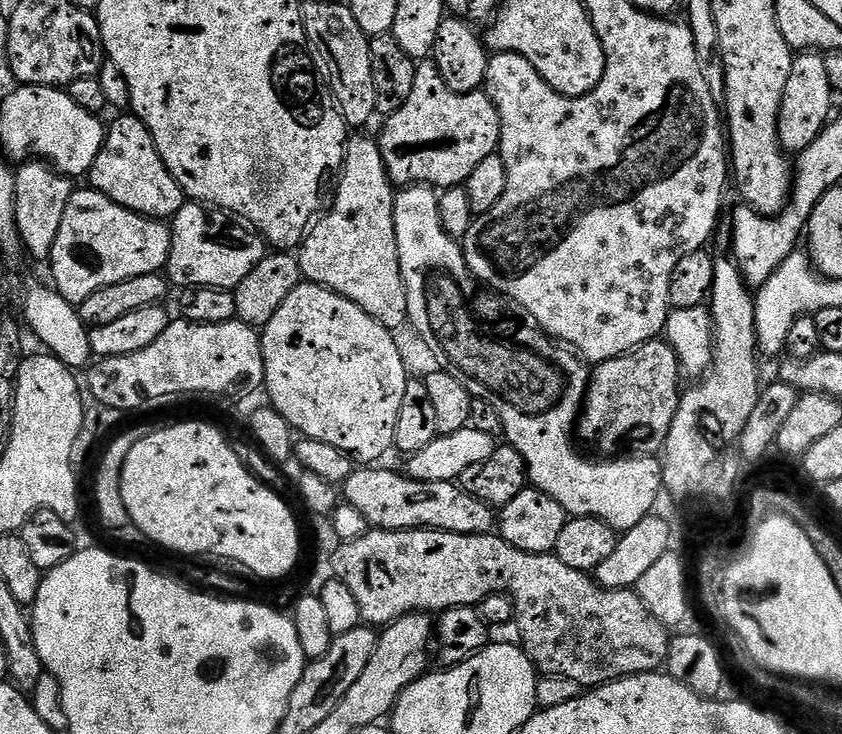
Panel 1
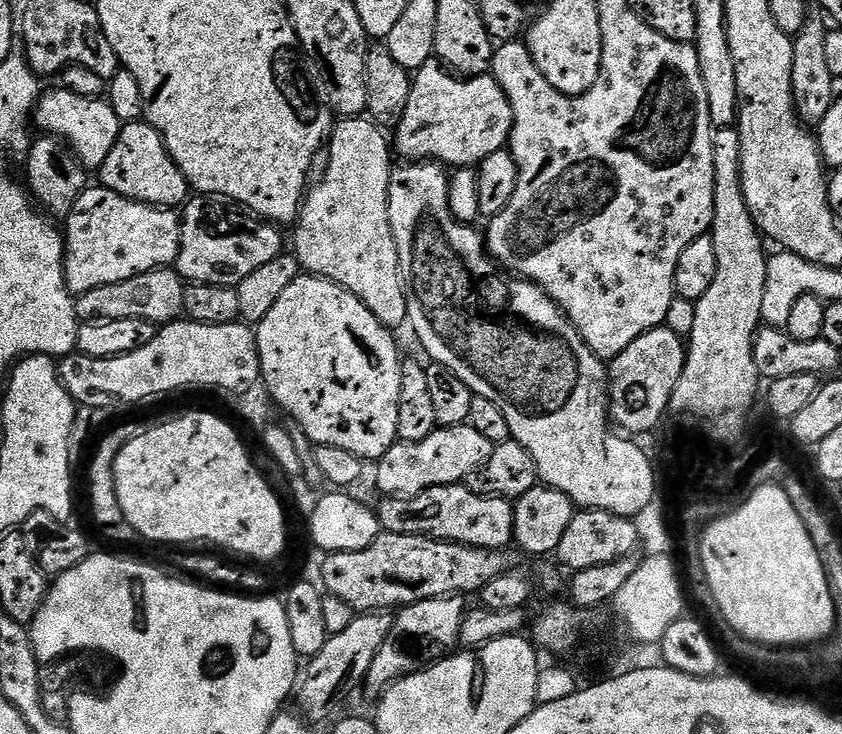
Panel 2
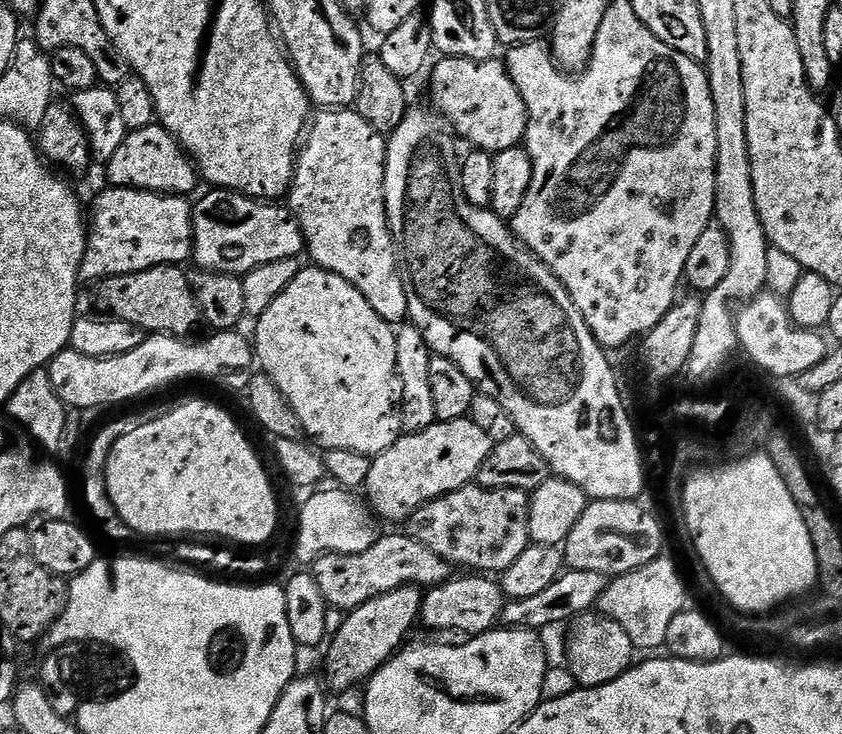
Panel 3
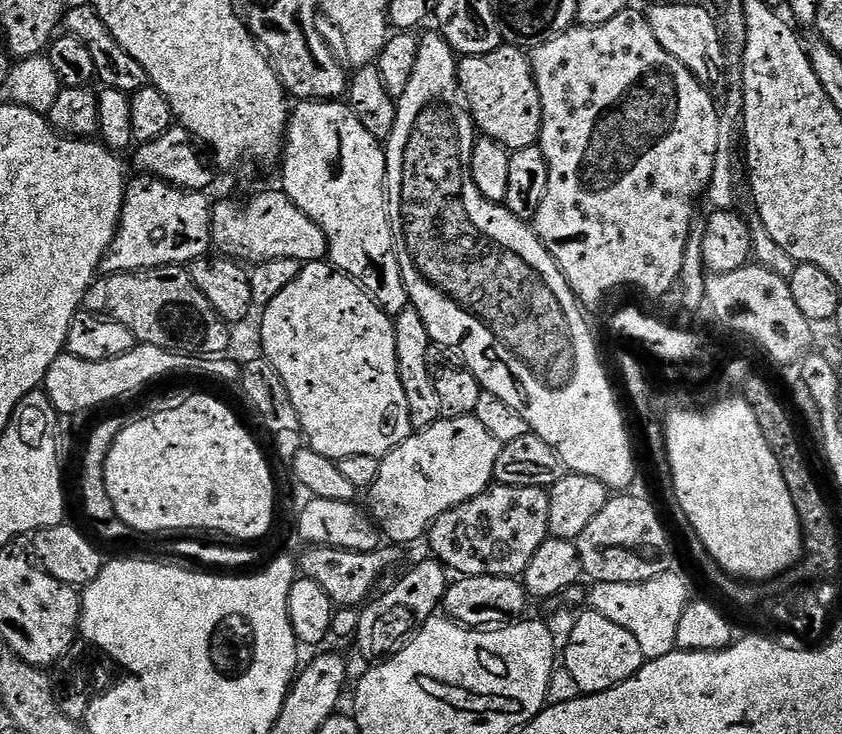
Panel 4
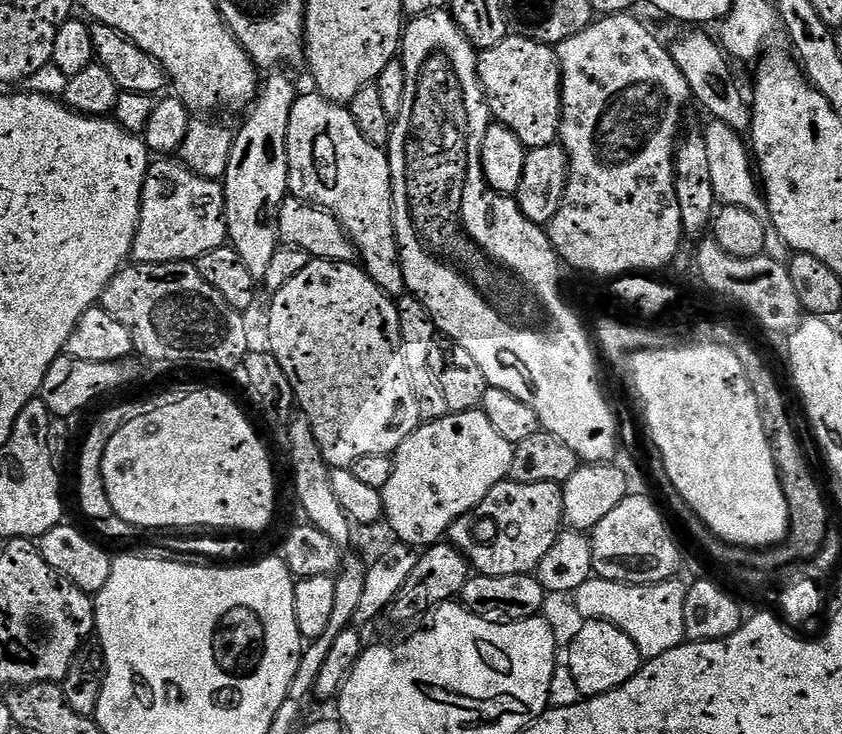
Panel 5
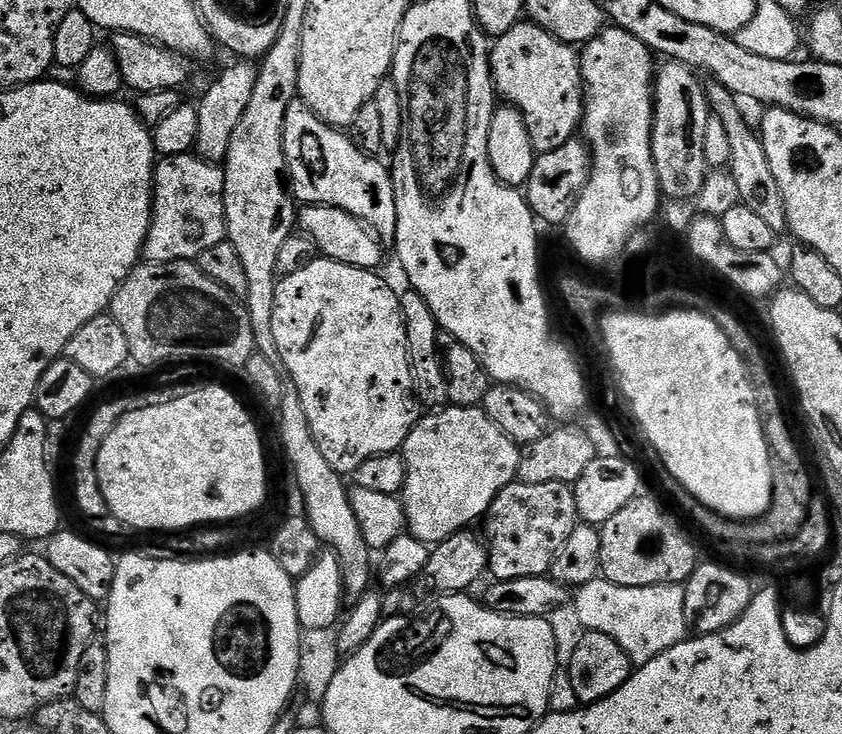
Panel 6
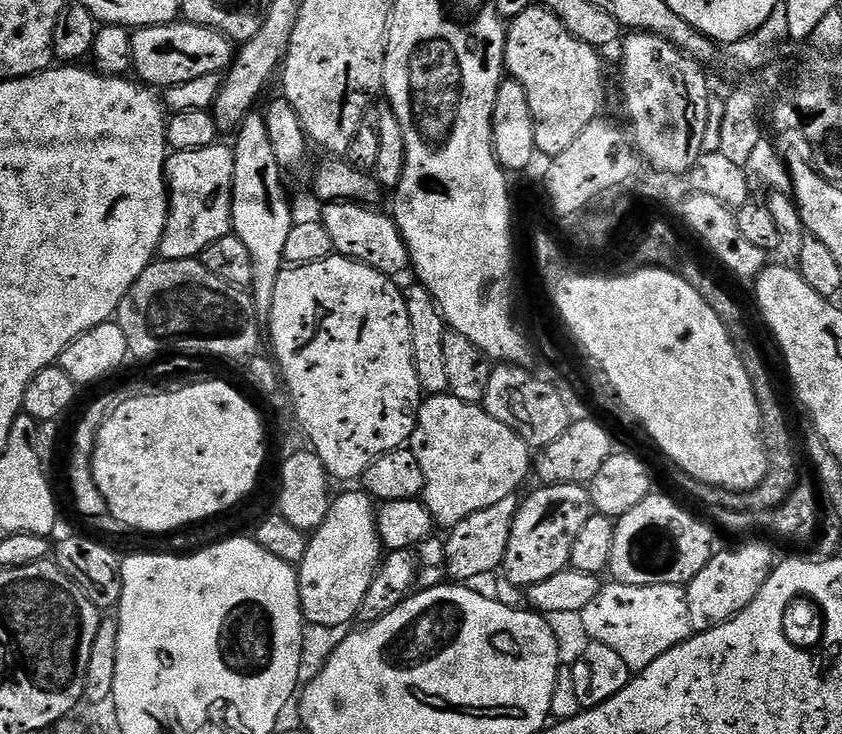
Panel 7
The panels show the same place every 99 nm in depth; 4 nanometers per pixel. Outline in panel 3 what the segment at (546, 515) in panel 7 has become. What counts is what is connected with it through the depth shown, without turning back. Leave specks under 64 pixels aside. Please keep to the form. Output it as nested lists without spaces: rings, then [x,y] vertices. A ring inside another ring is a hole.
[[[473,482],[467,484],[464,488],[459,488],[450,494],[446,494],[442,498],[432,500],[428,504],[423,504],[422,507],[407,520],[406,532],[407,535],[414,537],[418,542],[422,542],[422,546],[434,550],[438,554],[438,558],[442,558],[450,566],[456,567],[457,564],[460,570],[467,570],[472,574],[499,574],[506,571],[510,566],[514,566],[514,561],[522,555],[522,550],[526,550],[530,543],[528,538],[530,534],[530,496],[529,493],[523,492],[522,490],[486,490],[480,487],[479,484]]]

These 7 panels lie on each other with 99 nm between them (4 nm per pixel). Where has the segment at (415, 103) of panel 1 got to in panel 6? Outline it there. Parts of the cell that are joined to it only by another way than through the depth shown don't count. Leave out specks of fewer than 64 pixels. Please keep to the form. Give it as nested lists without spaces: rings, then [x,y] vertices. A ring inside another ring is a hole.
[[[521,22],[495,37],[490,59],[492,87],[505,105],[520,111],[536,153],[566,146],[577,135],[583,119],[583,84],[577,49],[542,30],[542,26]]]

